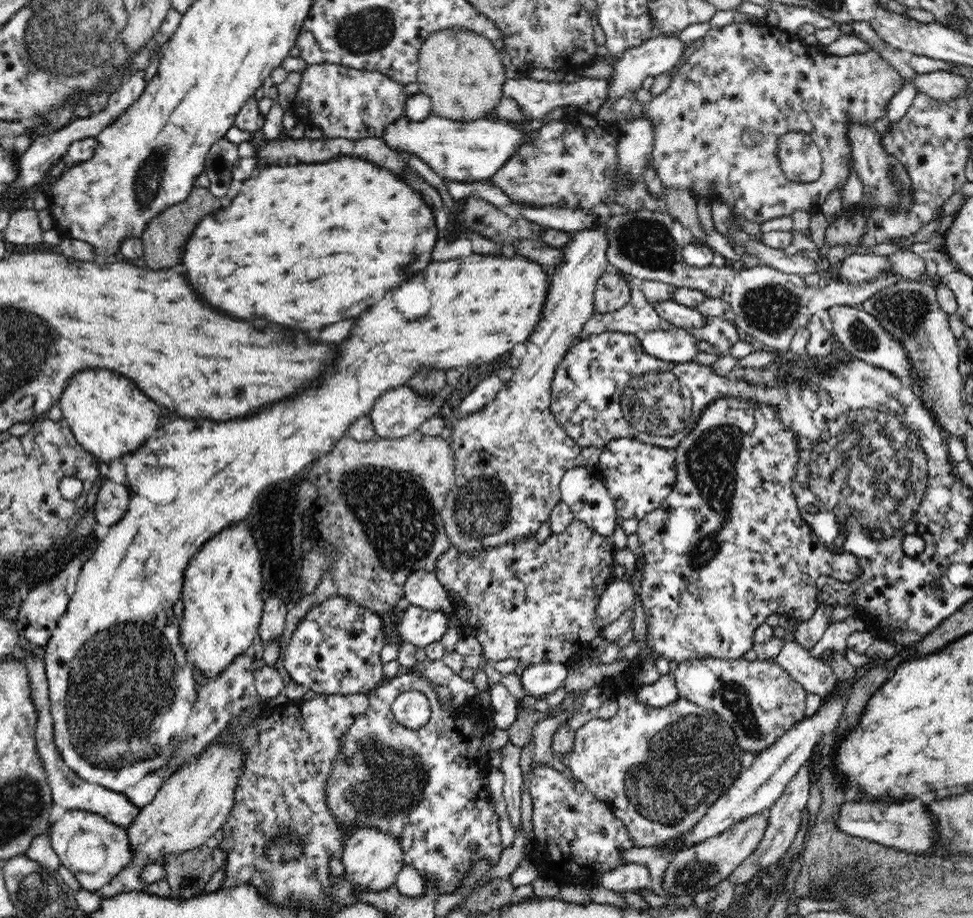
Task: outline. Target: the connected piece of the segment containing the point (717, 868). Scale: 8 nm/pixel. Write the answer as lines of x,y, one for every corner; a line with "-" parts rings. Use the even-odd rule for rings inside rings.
756,814
752,818
732,824
728,830
696,846
682,849
674,854
664,873
663,887
670,896
696,896
709,891
723,882
748,858
764,838
769,824
767,814

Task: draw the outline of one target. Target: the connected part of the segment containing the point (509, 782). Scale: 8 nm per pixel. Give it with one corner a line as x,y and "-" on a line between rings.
510,742
500,749
503,760
499,770
504,773
505,779
503,800
506,803
506,811
508,811
510,823
512,823
515,830
518,830
520,825
522,825
520,798
522,798
525,775
520,767
521,749

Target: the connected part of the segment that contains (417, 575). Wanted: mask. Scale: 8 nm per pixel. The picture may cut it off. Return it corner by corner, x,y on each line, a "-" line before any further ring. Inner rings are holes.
427,570
413,572
403,586
404,596
411,605
425,609
451,612
452,603
447,599
447,591
438,580
436,573

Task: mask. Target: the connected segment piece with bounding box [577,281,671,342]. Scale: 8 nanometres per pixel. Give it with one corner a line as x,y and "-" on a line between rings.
637,281
631,289
629,302
621,309
607,313
606,316
594,313
585,322
578,342
592,334
604,332
624,332
626,334
648,334
654,330
670,330
671,324
655,313
651,304
640,291

